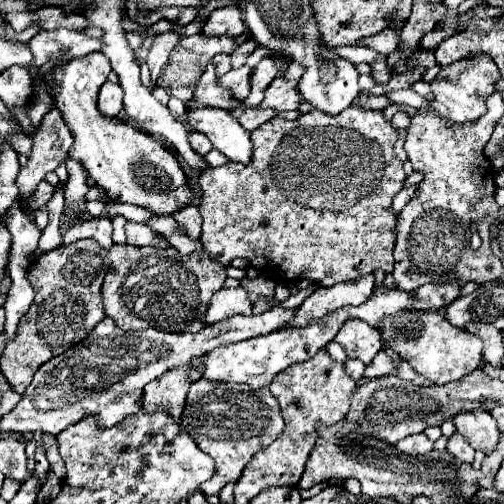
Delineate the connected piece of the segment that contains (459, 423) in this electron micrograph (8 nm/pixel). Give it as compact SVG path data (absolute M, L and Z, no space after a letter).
M479 409L479 413L457 413L453 417L455 427L459 433L463 433L473 449L483 449L485 453L491 453L499 441L499 429L491 413Z

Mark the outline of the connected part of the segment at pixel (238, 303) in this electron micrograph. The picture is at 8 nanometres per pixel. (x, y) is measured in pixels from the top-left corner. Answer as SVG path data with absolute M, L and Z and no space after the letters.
M235 287L235 289L219 289L209 305L209 311L205 315L205 323L219 323L223 317L231 315L251 315L251 299L249 291L245 287Z

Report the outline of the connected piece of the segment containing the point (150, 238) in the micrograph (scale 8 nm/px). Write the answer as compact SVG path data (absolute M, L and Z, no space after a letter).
M127 223L125 233L127 233L129 245L139 245L139 247L153 245L155 247L155 243L157 243L157 247L169 247L167 239L161 233L153 231L149 225L143 225L143 223Z

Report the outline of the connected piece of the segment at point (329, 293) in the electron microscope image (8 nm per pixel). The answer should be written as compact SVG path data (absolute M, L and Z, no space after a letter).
M373 275L359 277L357 281L337 283L333 287L317 287L299 307L295 317L287 323L287 327L303 327L315 319L325 317L327 313L345 307L345 305L361 305L373 293L375 279Z

